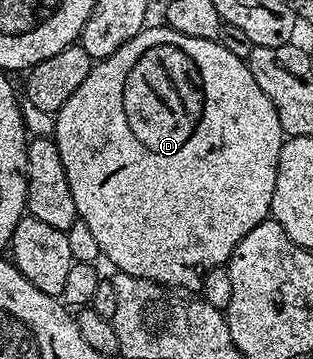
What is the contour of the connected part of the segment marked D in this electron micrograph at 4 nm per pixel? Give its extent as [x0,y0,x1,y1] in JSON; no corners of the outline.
[54,26,286,290]

